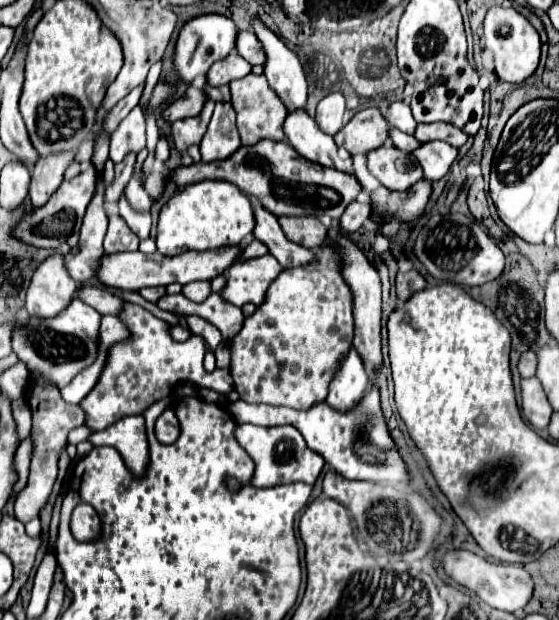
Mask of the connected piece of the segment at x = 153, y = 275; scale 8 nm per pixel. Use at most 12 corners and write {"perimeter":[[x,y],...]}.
{"perimeter":[[241,248],[103,254],[95,278],[109,288],[189,284],[221,276]]}

